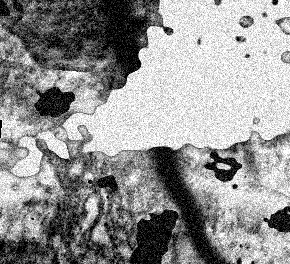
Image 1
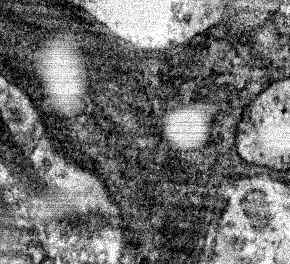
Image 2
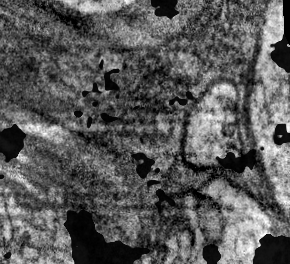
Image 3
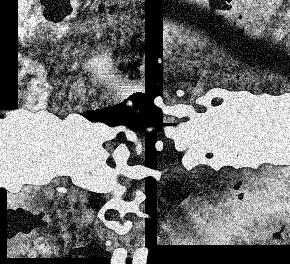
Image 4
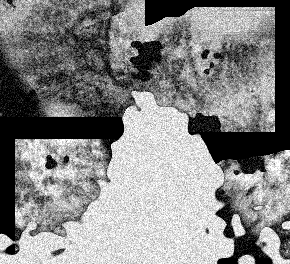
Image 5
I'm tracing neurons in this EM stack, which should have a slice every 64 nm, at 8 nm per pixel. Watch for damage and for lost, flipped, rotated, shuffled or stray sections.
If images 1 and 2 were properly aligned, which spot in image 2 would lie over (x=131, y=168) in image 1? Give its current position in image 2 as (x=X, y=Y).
(x=64, y=216)

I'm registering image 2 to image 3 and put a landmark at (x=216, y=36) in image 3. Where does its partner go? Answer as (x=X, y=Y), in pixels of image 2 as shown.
(x=284, y=42)

